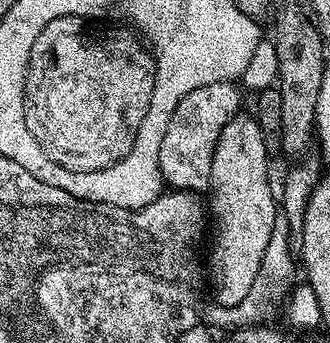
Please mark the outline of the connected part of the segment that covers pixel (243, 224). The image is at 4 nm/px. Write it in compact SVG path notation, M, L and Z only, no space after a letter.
M240 114L234 116L221 130L221 138L213 154L211 167L211 187L209 197L209 216L216 220L215 237L210 237L211 257L205 260L205 280L209 285L209 296L214 303L221 306L236 306L244 300L245 294L254 288L257 270L269 245L269 236L273 231L274 218L277 213L277 197L272 188L273 178L267 173L269 157L265 142L261 138L261 126L257 126L254 115Z

